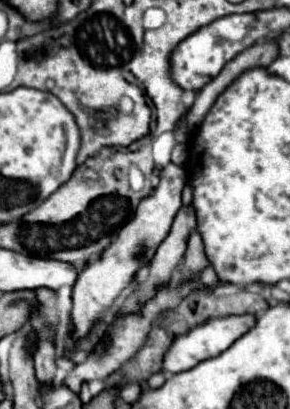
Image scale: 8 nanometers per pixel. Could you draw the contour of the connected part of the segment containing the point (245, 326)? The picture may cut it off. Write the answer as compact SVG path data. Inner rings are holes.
M231 314L231 316L223 316L223 318L209 318L203 324L193 326L187 334L179 334L173 338L169 350L163 356L163 370L165 372L183 372L193 368L195 364L199 364L201 360L207 360L211 356L221 354L223 350L227 350L235 340L239 340L243 334L247 334L257 322L255 314Z

